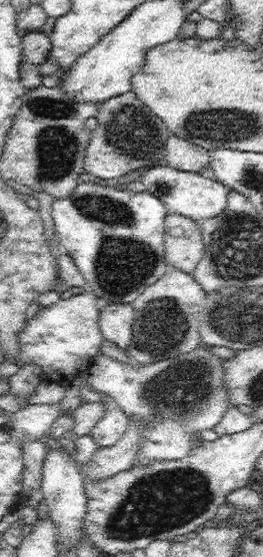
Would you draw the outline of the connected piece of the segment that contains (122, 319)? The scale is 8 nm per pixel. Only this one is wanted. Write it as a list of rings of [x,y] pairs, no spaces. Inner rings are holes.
[[[109,302],[100,312],[98,320],[104,338],[125,351],[133,338],[133,322],[134,308],[131,304],[113,304],[112,302]]]

